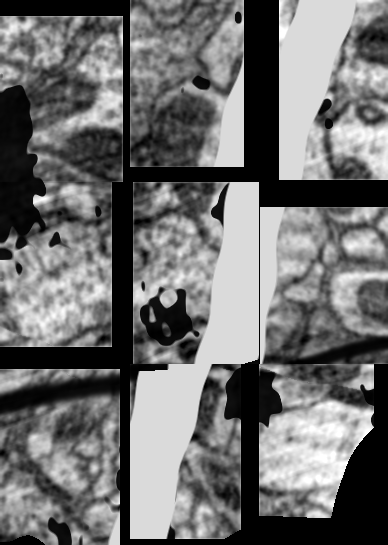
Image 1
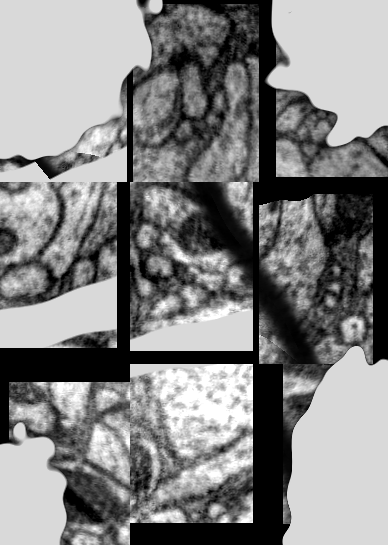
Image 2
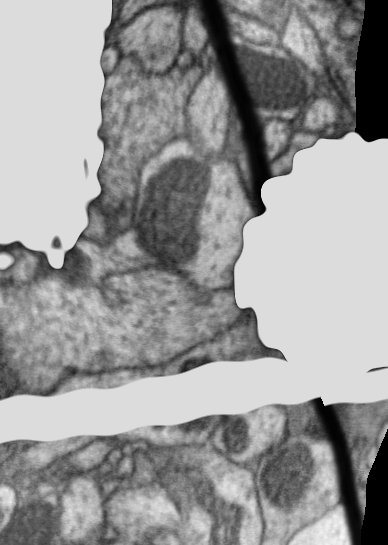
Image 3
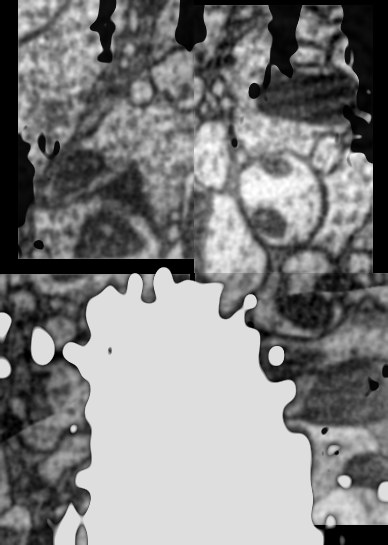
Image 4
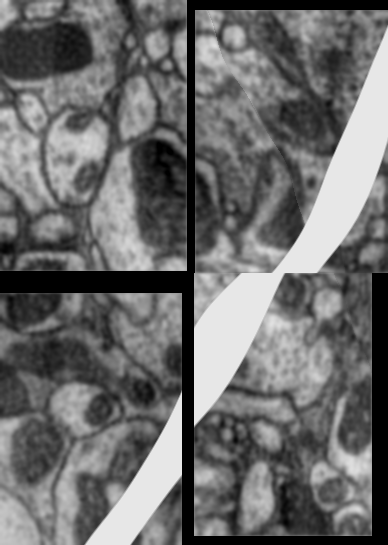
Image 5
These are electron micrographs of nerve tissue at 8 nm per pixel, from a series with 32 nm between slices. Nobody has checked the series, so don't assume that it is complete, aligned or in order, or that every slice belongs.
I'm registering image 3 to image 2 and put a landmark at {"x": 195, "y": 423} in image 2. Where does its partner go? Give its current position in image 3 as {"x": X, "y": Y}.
{"x": 30, "y": 358}

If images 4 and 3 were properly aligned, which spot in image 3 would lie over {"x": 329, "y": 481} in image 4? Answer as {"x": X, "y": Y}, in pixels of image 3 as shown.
{"x": 327, "y": 502}

